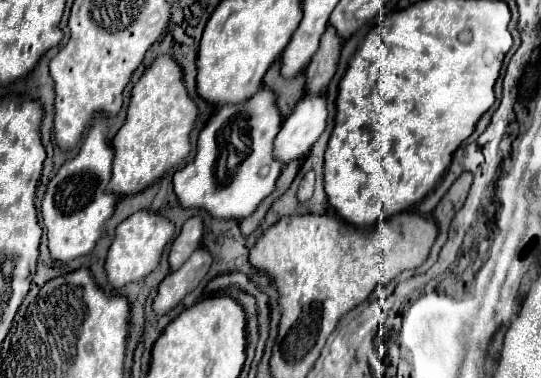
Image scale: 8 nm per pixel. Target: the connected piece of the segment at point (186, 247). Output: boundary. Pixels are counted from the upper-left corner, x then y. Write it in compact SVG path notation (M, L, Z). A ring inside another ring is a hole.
M191 216L183 224L181 234L175 238L171 246L171 252L169 252L171 270L177 270L187 262L187 258L201 246L201 238L203 238L203 220L199 216Z

